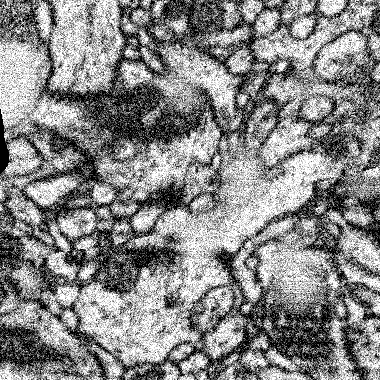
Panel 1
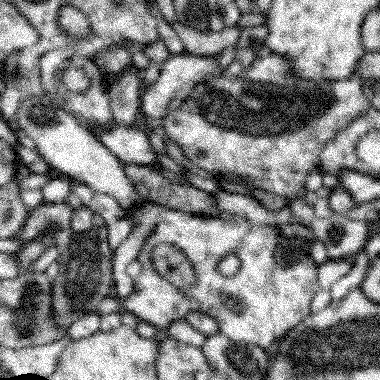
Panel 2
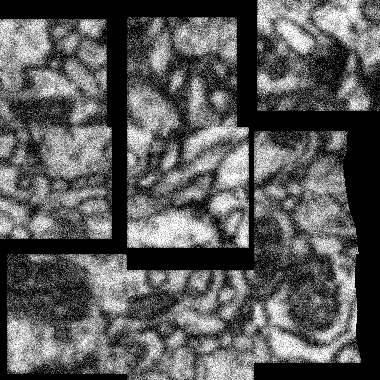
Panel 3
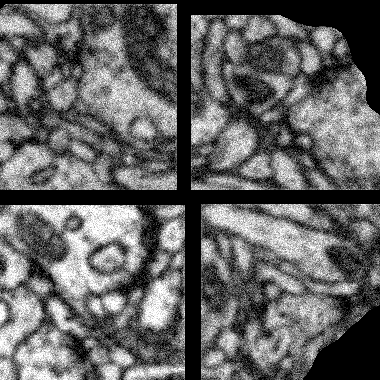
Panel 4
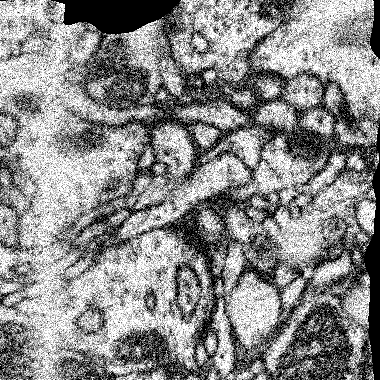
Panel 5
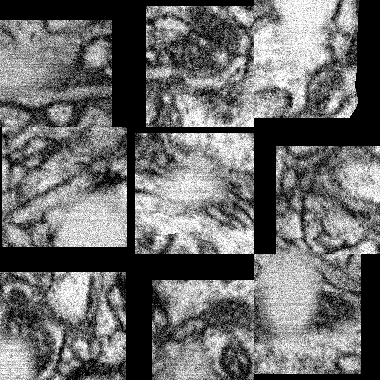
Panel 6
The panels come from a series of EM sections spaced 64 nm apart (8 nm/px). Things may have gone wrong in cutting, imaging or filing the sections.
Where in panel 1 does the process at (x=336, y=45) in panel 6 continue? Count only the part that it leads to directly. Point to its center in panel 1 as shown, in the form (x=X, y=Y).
(x=44, y=18)

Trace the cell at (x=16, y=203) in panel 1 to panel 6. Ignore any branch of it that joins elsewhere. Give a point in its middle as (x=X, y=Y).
(x=338, y=256)

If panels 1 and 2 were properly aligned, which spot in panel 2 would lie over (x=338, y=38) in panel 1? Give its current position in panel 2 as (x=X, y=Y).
(x=81, y=8)

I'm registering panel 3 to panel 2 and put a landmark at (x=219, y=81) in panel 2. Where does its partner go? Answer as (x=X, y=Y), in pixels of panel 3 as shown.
(x=101, y=98)

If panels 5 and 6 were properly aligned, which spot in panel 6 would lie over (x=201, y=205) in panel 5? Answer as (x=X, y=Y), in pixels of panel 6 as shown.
(x=90, y=159)

